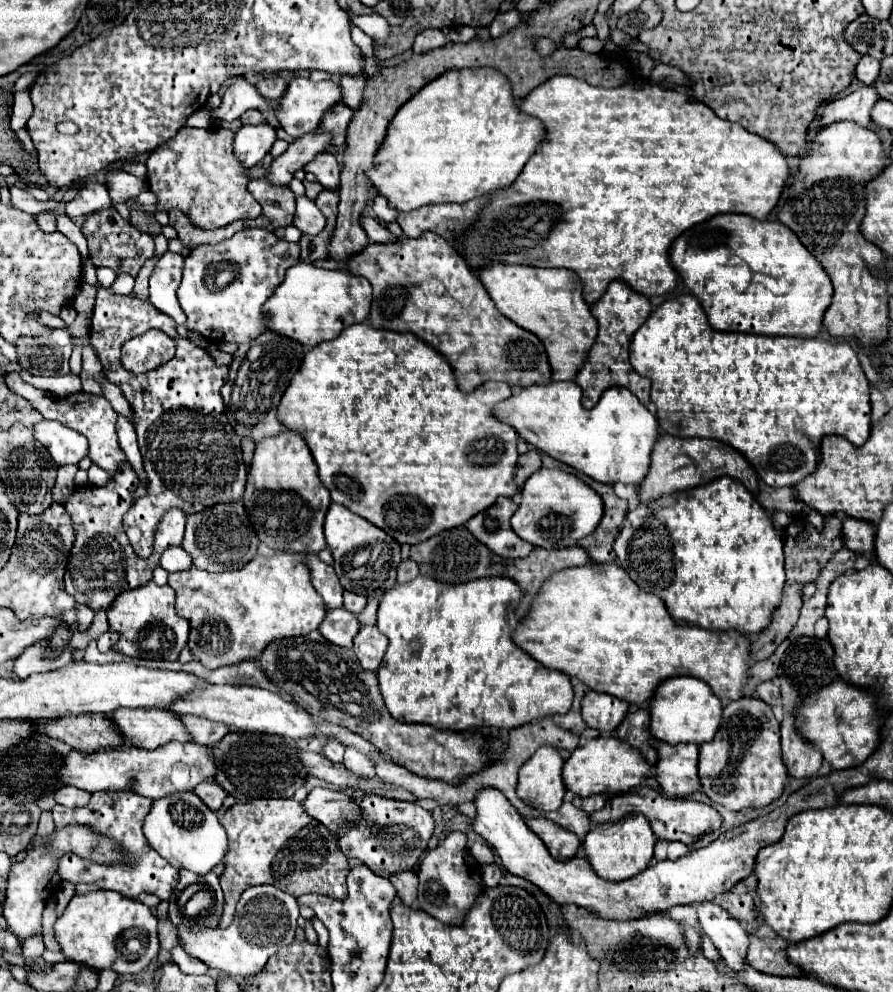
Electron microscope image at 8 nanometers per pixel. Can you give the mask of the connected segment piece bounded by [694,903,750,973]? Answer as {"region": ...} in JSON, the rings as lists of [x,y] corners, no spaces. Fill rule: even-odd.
{"region":[[[694,903],[698,909],[698,925],[714,941],[722,959],[736,973],[746,969],[746,951],[750,945],[748,933],[742,925],[720,905],[714,903]]]}

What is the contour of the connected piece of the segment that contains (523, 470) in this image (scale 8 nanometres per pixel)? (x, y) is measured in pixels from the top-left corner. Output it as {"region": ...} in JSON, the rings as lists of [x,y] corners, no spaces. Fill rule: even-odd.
{"region":[[[530,449],[528,453],[520,455],[518,457],[518,465],[514,469],[514,475],[516,475],[516,485],[522,487],[524,481],[542,467],[542,461],[540,461],[540,453],[536,449]]]}

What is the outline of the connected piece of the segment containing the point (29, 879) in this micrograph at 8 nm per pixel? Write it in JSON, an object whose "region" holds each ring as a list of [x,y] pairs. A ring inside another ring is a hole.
{"region":[[[68,825],[60,829],[54,837],[36,837],[30,841],[26,849],[26,857],[20,863],[14,863],[8,871],[8,887],[6,887],[6,901],[2,905],[4,917],[8,921],[8,929],[20,939],[28,939],[42,929],[42,909],[46,905],[48,895],[56,893],[58,883],[62,881],[58,875],[58,859],[66,853],[74,853],[82,859],[90,859],[98,865],[114,865],[126,861],[124,849],[110,837],[88,829],[86,825]]]}

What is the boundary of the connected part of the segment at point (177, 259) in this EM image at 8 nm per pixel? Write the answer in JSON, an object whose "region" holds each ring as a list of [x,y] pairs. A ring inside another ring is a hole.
{"region":[[[168,251],[158,259],[150,275],[150,303],[164,315],[172,317],[178,325],[186,323],[186,315],[176,299],[176,289],[182,277],[182,265],[184,257],[180,253]]]}

